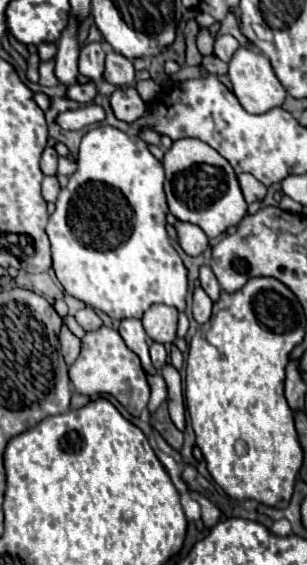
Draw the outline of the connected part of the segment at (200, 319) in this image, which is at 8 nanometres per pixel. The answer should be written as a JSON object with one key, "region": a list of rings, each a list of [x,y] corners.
{"region":[[[195,287],[195,291],[193,291],[193,317],[199,325],[203,325],[211,317],[211,307],[213,307],[213,301],[209,299],[209,295],[201,287]]]}

